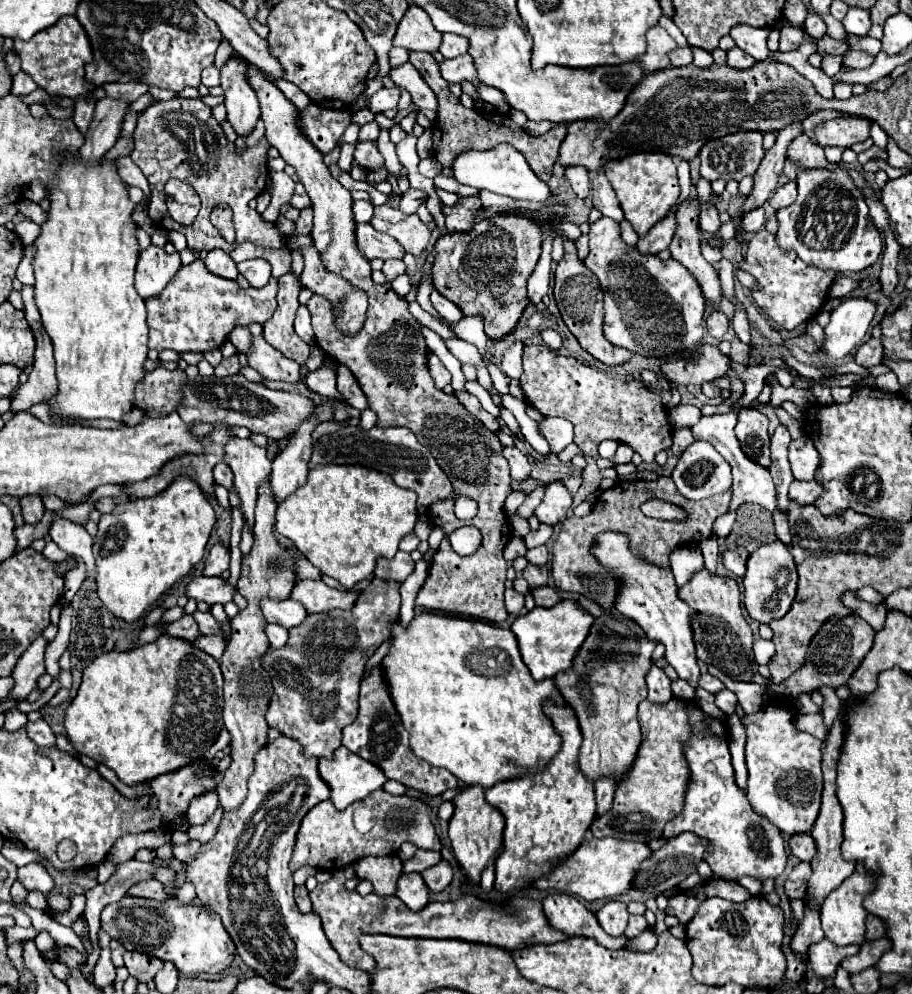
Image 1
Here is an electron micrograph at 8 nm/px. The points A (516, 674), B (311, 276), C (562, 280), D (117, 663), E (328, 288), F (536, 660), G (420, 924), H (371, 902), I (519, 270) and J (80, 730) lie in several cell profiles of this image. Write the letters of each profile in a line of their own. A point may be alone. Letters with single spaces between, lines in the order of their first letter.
A
B E
C
D J
F
G H
I

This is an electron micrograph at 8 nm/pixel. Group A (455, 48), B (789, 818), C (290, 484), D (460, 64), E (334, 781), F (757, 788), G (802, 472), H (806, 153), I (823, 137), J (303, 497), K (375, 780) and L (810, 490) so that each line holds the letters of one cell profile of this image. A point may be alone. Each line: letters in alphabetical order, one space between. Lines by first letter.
A
B F
C
D
E K
G
H
I
J
L

